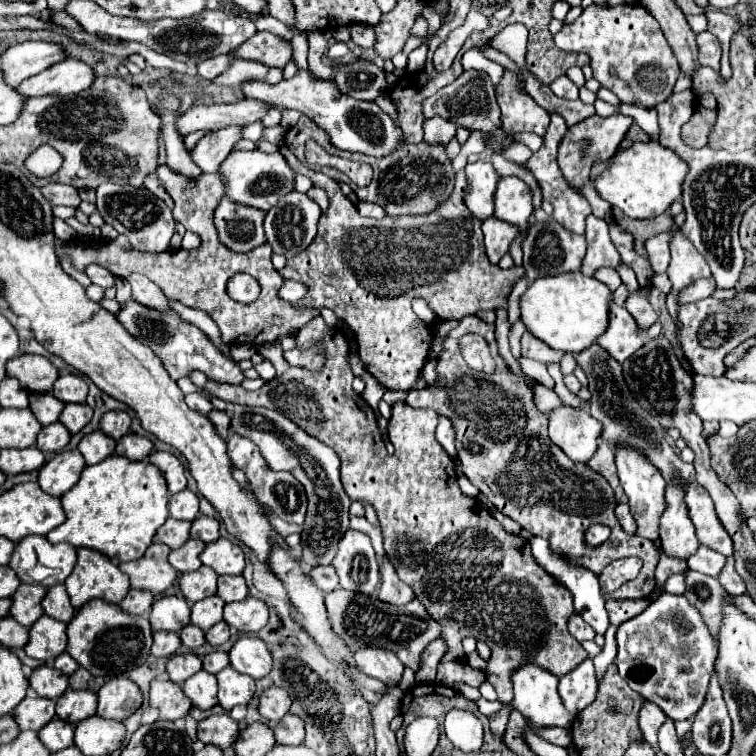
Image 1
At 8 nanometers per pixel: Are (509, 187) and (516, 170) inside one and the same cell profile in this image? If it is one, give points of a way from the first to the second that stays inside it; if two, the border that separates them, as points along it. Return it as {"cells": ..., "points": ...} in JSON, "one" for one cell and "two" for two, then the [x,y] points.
{"cells":"two","points":[[501,178],[517,176],[517,178],[526,182],[532,192],[533,211]]}

